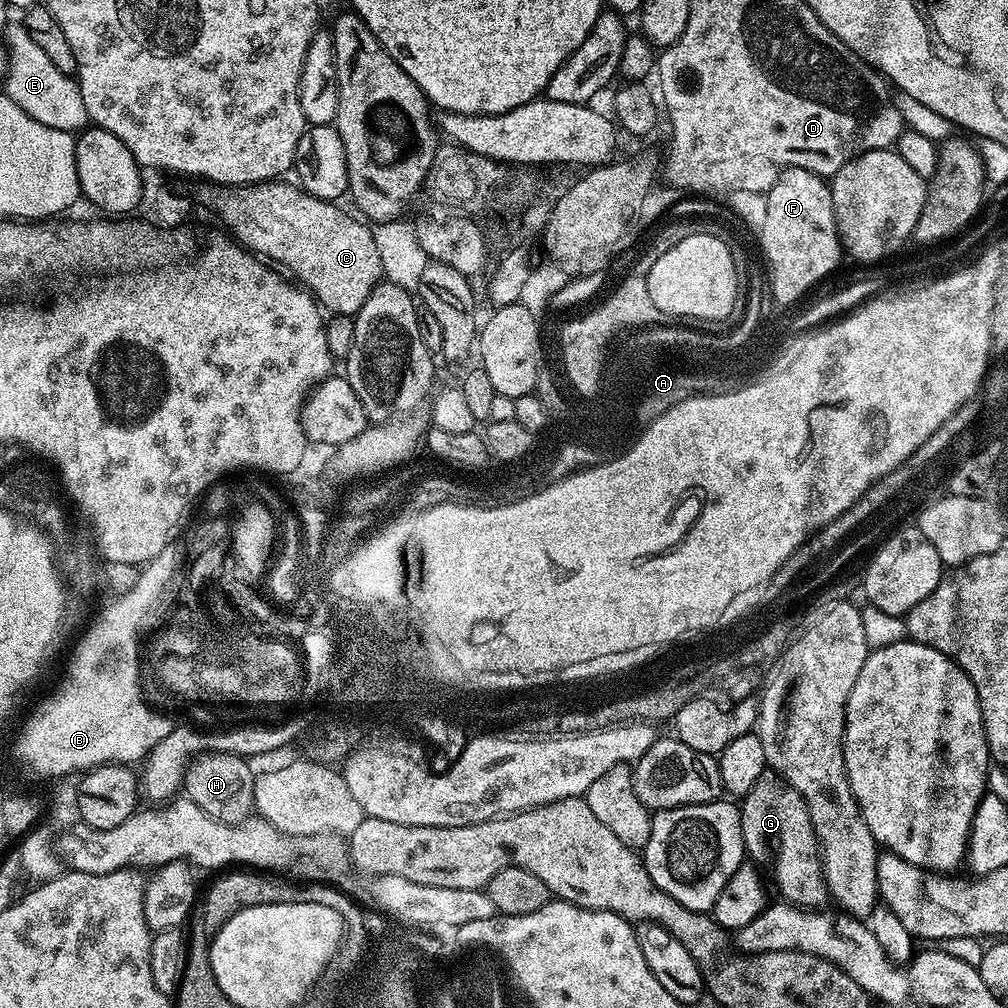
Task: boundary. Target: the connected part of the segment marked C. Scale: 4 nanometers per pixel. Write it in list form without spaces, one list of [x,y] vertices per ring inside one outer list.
[[[280,178],[260,184],[204,182],[199,185],[200,200],[249,252],[289,268],[284,270],[316,297],[321,309],[355,317],[382,276],[372,228],[351,211],[343,212],[339,203],[319,200],[295,183],[284,182]]]

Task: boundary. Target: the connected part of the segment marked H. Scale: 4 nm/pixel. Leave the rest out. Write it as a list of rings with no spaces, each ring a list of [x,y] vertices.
[[[206,752],[197,755],[184,772],[183,795],[202,806],[202,810],[206,810],[206,814],[210,814],[215,820],[227,824],[241,824],[254,812],[256,776],[247,763],[249,761],[245,757],[234,752]]]

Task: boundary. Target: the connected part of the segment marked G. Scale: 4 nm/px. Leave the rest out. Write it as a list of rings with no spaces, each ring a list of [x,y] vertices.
[[[766,770],[742,797],[739,809],[744,851],[757,865],[772,864],[776,888],[784,895],[781,897],[800,908],[823,909],[830,897],[824,885],[814,826],[802,794],[775,772]]]

